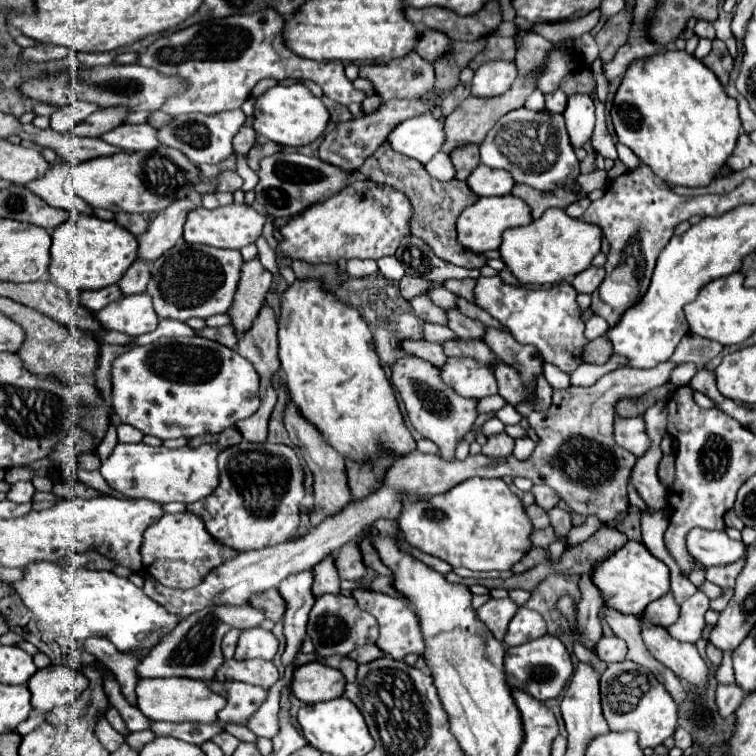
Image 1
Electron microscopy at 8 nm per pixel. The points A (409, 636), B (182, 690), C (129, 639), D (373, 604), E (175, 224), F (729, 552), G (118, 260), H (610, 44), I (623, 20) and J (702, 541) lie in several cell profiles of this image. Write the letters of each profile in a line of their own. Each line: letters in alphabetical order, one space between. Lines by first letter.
A D
B
C
E
F J
G
H I

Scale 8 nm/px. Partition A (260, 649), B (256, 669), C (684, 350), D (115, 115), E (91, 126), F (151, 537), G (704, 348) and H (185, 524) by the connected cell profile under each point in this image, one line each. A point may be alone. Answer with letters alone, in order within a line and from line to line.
A
B
C G
D E
F H

